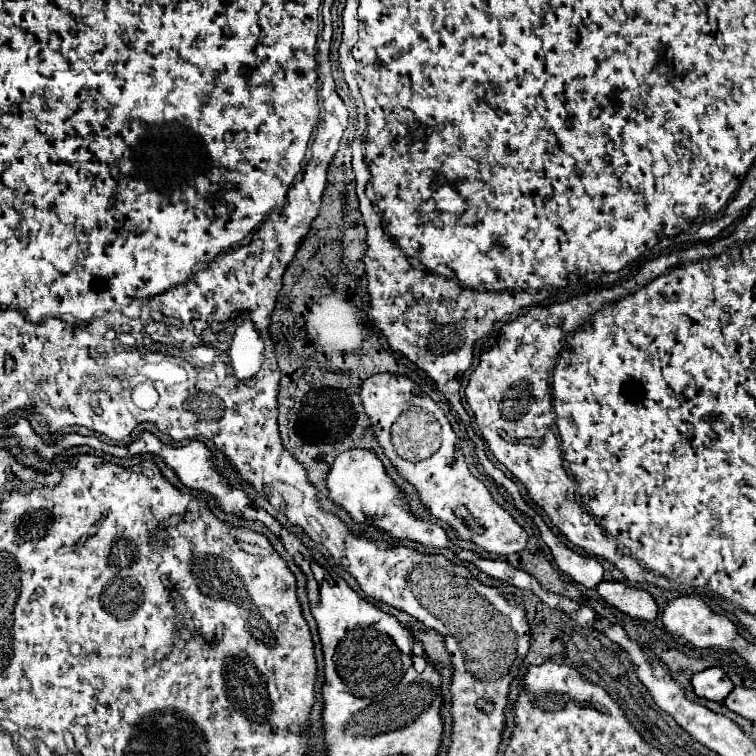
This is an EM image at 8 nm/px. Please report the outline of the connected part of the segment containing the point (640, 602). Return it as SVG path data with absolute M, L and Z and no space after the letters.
M603 581L603 583L599 583L597 593L605 603L613 605L615 609L619 609L621 613L625 613L633 619L653 621L657 617L657 603L647 591L633 589L625 583Z

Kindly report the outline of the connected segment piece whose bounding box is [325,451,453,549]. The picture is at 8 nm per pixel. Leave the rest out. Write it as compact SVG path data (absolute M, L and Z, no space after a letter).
M345 451L343 455L339 455L327 473L325 485L329 489L329 499L335 505L343 507L353 519L353 523L369 523L393 539L415 541L421 543L423 547L435 547L435 549L453 547L453 543L447 539L445 531L439 525L425 523L409 511L407 499L403 497L399 487L389 479L383 463L371 451Z

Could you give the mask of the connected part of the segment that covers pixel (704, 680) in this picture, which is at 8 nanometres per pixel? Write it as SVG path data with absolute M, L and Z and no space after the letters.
M711 667L711 669L695 673L691 677L691 685L697 697L709 699L709 701L723 701L733 689L731 679L721 667Z

